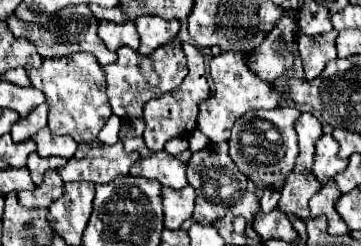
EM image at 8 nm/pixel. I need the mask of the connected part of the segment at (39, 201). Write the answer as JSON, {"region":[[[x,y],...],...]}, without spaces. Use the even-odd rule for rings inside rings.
{"region":[[[57,169],[45,173],[45,179],[33,191],[19,191],[19,203],[23,207],[49,207],[63,193],[63,179]]]}

